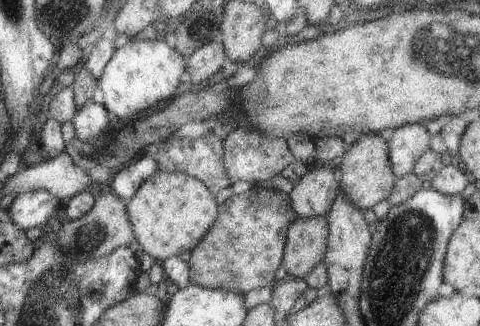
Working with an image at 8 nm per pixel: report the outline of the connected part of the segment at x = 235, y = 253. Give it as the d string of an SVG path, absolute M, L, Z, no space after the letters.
M255 185L246 192L229 197L227 201L218 204L218 208L215 225L207 231L203 241L200 241L190 251L188 266L191 283L201 287L236 292L242 296L254 289L274 286L276 283L275 271L282 264L286 231L299 217L291 207L289 194Z

